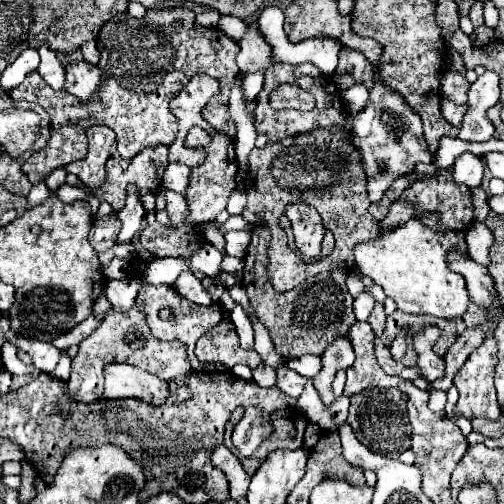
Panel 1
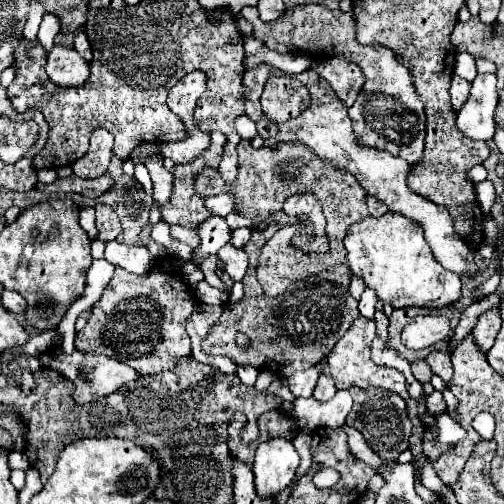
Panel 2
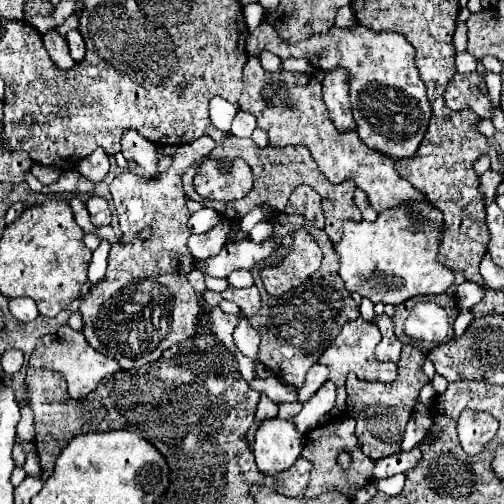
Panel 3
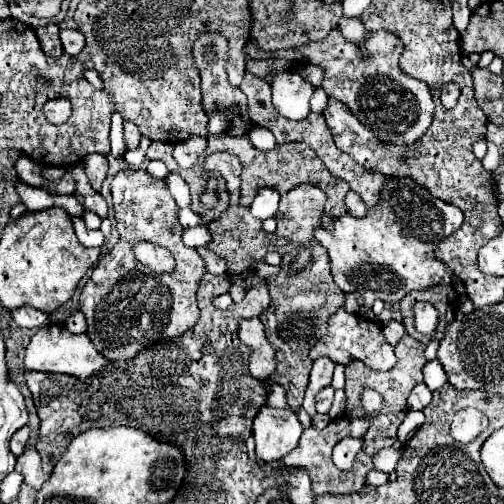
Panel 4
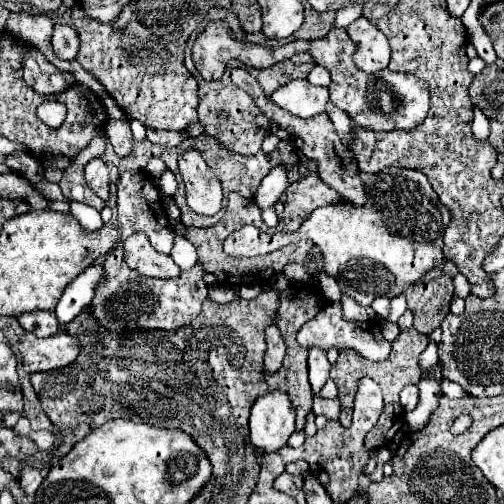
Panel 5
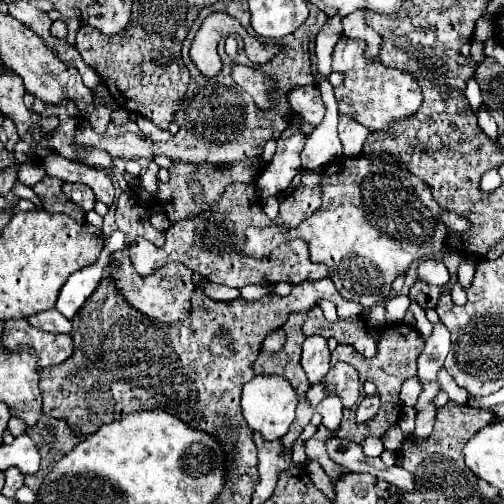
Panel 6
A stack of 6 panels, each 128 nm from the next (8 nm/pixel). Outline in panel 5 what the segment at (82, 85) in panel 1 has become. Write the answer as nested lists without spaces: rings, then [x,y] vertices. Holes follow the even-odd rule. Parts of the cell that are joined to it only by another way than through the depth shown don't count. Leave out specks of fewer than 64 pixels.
[[[12,12],[8,22],[6,22],[6,30],[12,32],[14,36],[32,42],[34,48],[38,48],[50,62],[58,56],[54,56],[52,50],[52,30],[54,30],[54,22],[48,16],[30,16],[24,12]]]

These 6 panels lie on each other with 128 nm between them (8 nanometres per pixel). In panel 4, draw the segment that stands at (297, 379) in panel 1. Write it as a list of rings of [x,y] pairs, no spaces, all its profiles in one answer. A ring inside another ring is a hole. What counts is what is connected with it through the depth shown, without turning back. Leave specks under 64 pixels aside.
[[[318,358],[318,360],[314,362],[312,372],[310,372],[310,382],[308,382],[308,388],[306,388],[306,394],[304,394],[304,404],[302,404],[302,408],[304,408],[310,416],[316,414],[316,410],[314,410],[314,396],[316,396],[322,388],[330,386],[330,382],[332,382],[332,372],[334,372],[334,362],[332,362],[332,360],[328,360],[328,358]]]

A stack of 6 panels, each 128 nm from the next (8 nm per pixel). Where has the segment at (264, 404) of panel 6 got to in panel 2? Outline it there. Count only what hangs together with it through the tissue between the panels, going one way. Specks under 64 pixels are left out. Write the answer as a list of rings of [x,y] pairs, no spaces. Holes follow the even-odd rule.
[[[272,438],[258,446],[252,464],[256,494],[260,498],[276,498],[288,488],[300,466],[300,456],[292,442],[284,438]]]

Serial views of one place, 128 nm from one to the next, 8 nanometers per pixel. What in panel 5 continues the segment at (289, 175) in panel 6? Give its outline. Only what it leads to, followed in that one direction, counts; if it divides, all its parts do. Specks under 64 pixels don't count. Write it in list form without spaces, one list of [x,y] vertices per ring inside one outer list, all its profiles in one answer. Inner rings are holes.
[[[272,168],[268,172],[268,176],[262,178],[256,194],[254,194],[254,202],[260,210],[272,208],[278,198],[284,194],[284,190],[288,188],[288,178],[286,178],[286,170],[284,168]]]

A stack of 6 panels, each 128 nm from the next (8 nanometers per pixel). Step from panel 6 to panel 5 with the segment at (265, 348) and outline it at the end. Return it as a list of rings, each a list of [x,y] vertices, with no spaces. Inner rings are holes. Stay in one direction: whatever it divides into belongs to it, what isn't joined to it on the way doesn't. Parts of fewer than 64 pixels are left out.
[[[268,326],[264,334],[266,334],[266,344],[268,344],[266,354],[264,354],[264,372],[272,374],[272,372],[278,372],[278,368],[282,366],[286,346],[276,326]]]

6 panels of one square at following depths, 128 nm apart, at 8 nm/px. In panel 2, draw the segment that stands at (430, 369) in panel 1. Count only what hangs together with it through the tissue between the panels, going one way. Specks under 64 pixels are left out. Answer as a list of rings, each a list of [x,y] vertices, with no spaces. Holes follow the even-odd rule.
[[[434,350],[426,356],[428,366],[432,368],[432,372],[436,376],[440,376],[444,382],[450,382],[452,378],[452,368],[450,368],[450,354],[442,352],[442,350]]]

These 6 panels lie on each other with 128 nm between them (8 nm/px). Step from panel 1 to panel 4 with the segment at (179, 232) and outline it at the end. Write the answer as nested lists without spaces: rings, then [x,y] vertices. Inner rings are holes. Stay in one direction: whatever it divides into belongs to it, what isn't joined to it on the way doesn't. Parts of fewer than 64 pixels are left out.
[[[124,122],[124,142],[128,150],[136,150],[140,146],[140,130],[132,122]]]

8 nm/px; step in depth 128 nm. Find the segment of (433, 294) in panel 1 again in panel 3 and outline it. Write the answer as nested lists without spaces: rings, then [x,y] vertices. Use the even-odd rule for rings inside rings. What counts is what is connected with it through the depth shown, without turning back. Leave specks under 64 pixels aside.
[[[404,204],[404,206],[398,206],[398,208],[390,208],[390,210],[384,210],[382,214],[378,214],[378,220],[376,222],[352,222],[352,220],[346,220],[344,222],[344,236],[340,240],[340,244],[334,246],[334,250],[338,252],[340,256],[340,278],[344,280],[348,292],[358,292],[360,296],[364,298],[370,298],[374,304],[376,302],[382,302],[382,304],[392,304],[392,306],[398,306],[414,296],[430,296],[430,294],[444,294],[452,284],[454,284],[454,272],[448,270],[446,266],[442,266],[436,256],[438,256],[438,244],[440,244],[440,236],[430,236],[426,234],[426,204]]]

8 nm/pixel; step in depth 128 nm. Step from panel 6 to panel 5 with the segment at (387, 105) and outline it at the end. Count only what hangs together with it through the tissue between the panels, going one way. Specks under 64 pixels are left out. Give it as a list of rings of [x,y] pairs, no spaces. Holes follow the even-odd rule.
[[[344,28],[330,30],[324,38],[304,42],[304,40],[292,40],[280,48],[260,48],[254,44],[240,44],[236,42],[234,50],[230,52],[232,58],[242,60],[246,66],[252,68],[268,68],[280,62],[282,58],[292,58],[296,52],[308,52],[316,64],[324,66],[330,72],[330,100],[344,110],[358,126],[368,130],[380,130],[380,132],[392,132],[392,130],[412,130],[418,128],[430,108],[430,94],[428,94],[428,82],[404,74],[404,72],[392,72],[390,68],[384,68],[380,72],[368,74],[354,66],[352,54],[356,50],[356,44],[348,38]]]

